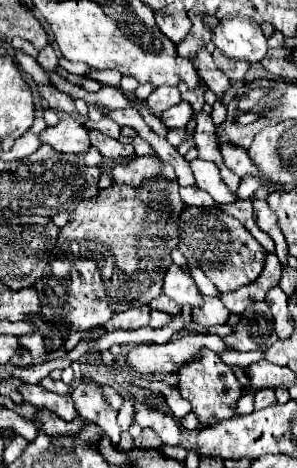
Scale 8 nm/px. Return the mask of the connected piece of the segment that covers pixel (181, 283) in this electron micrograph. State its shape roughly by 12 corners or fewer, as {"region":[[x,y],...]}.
{"region":[[175,264],[163,294],[181,306],[203,306],[195,280]]}

